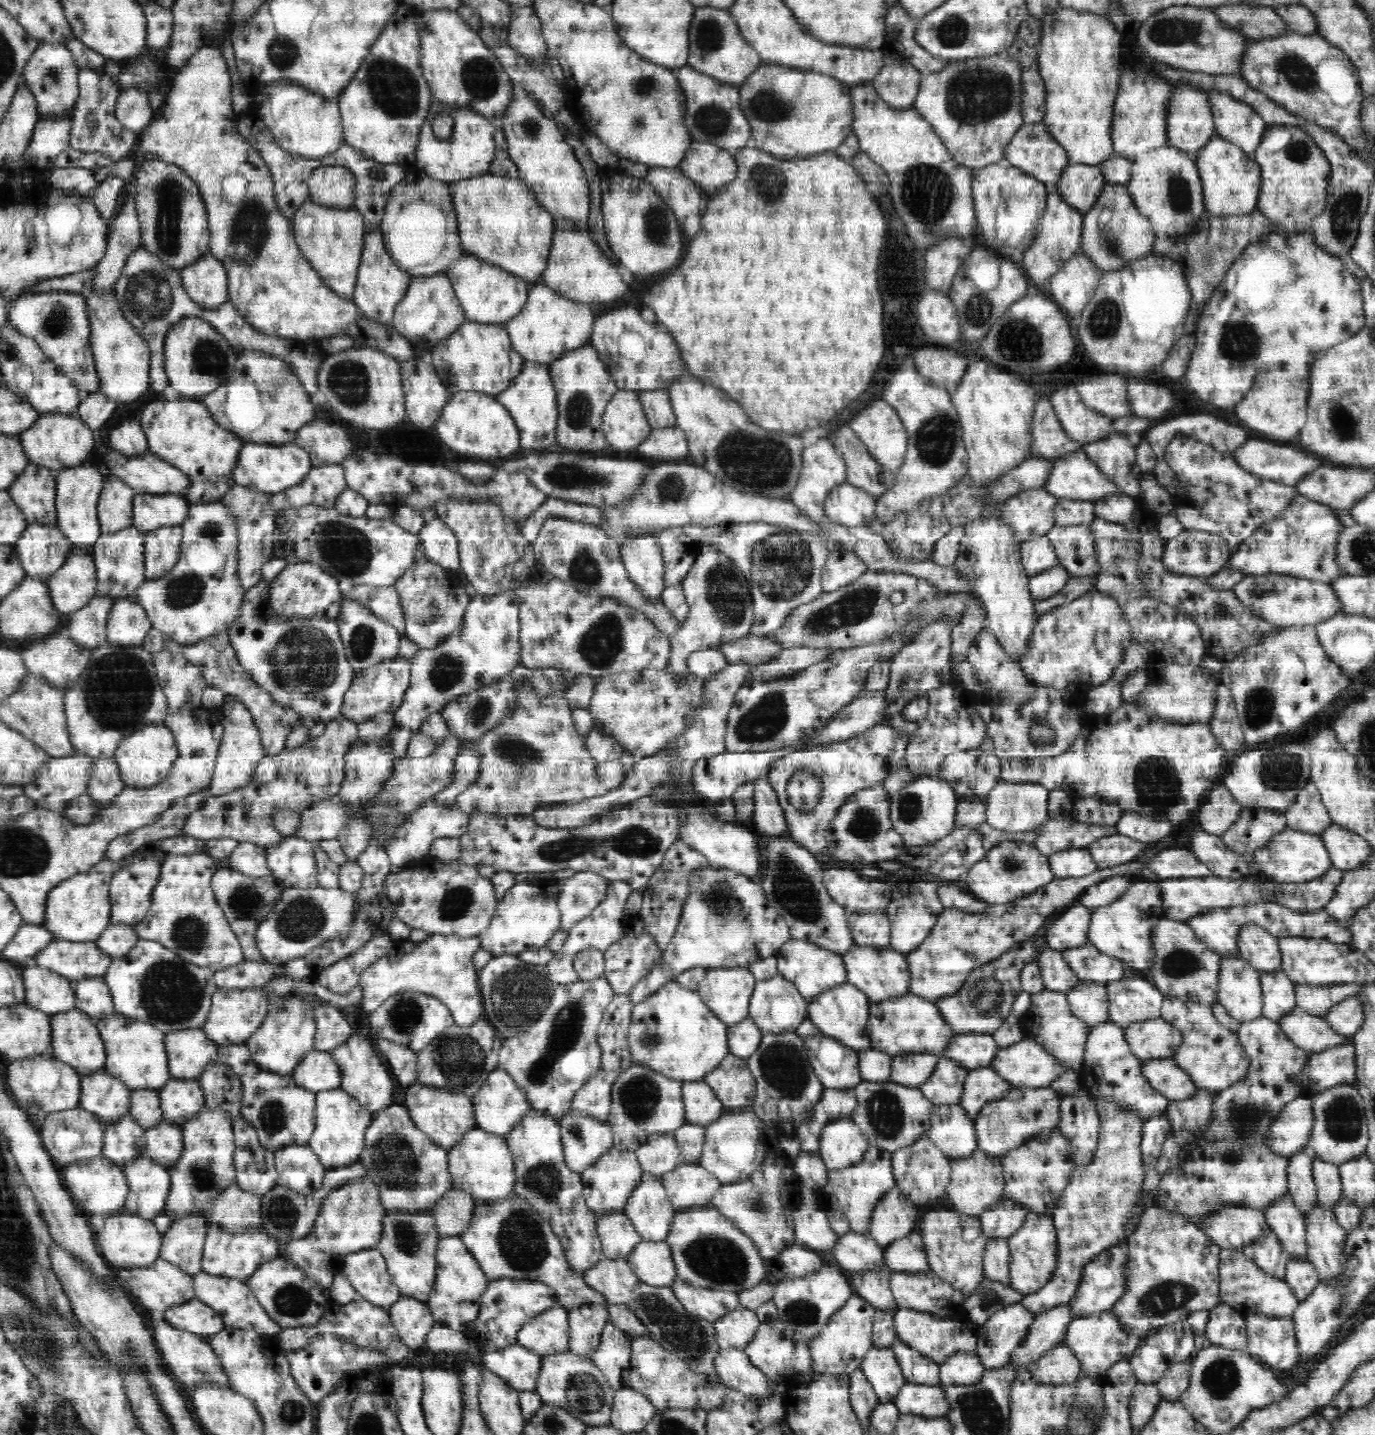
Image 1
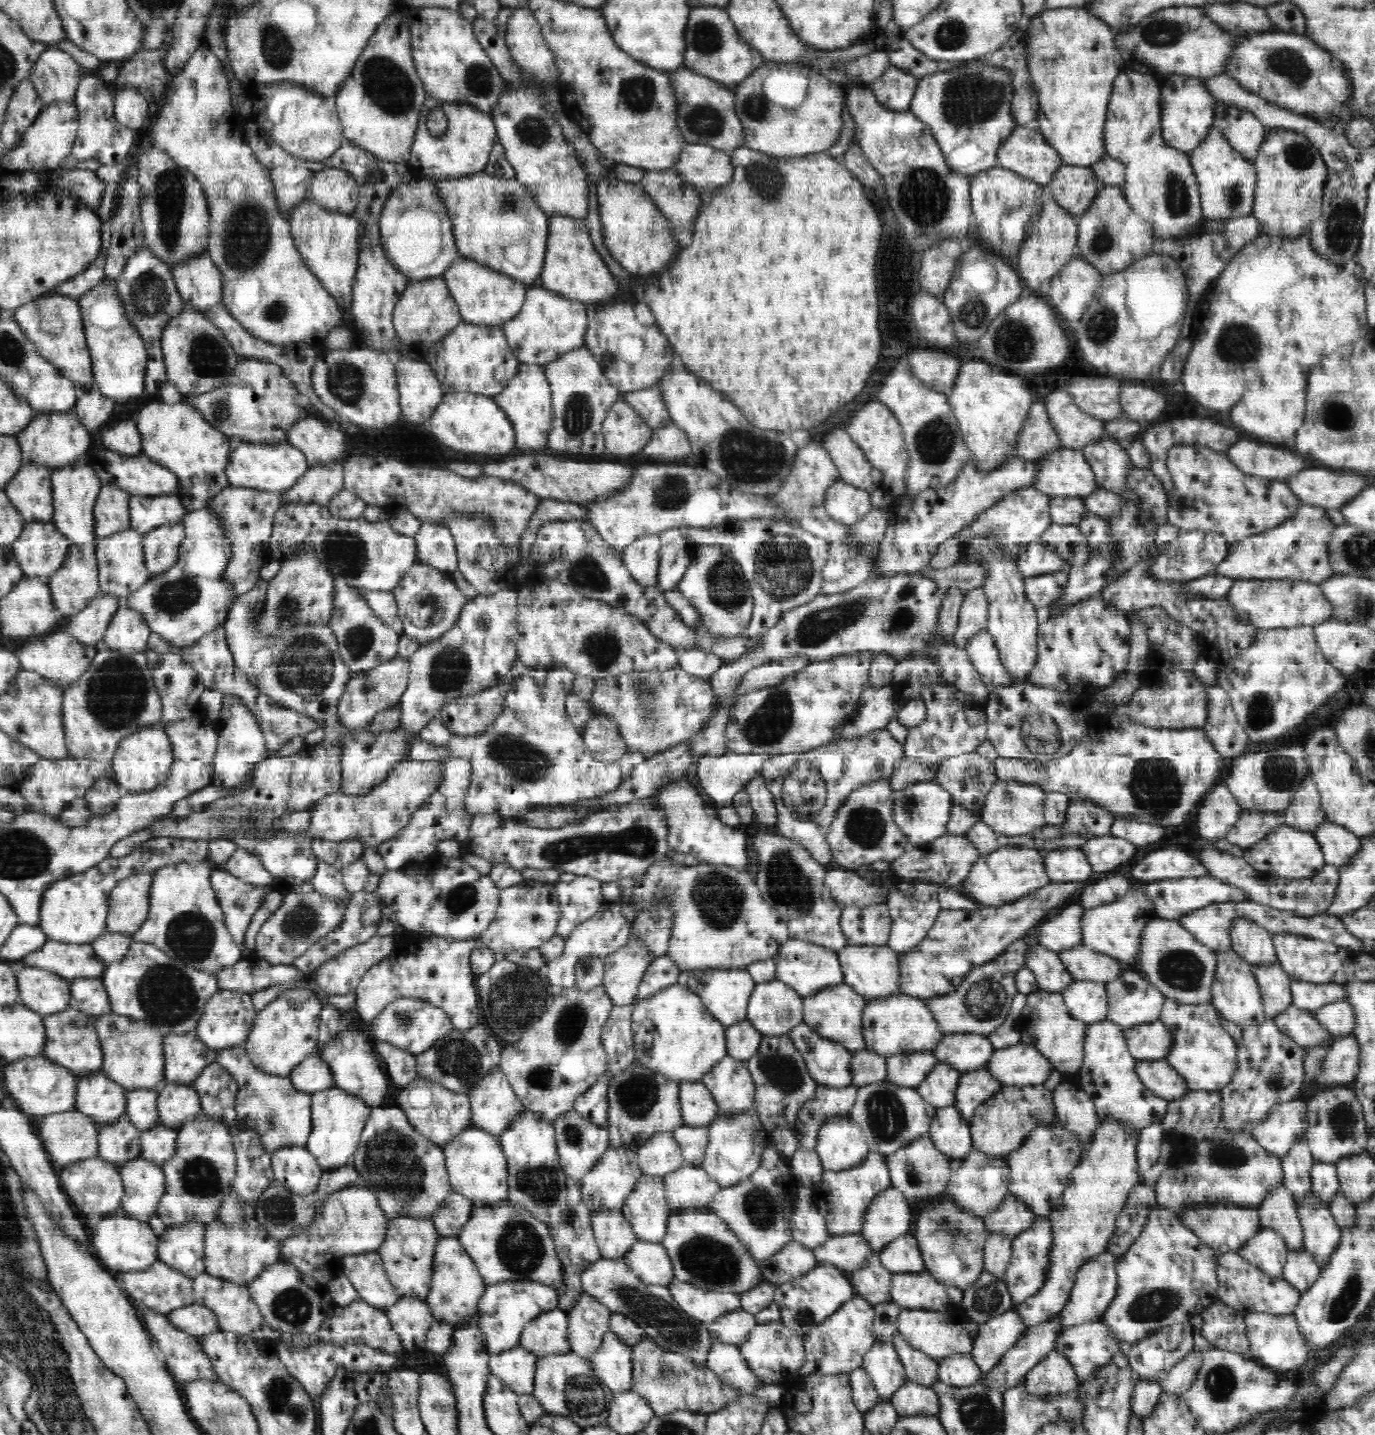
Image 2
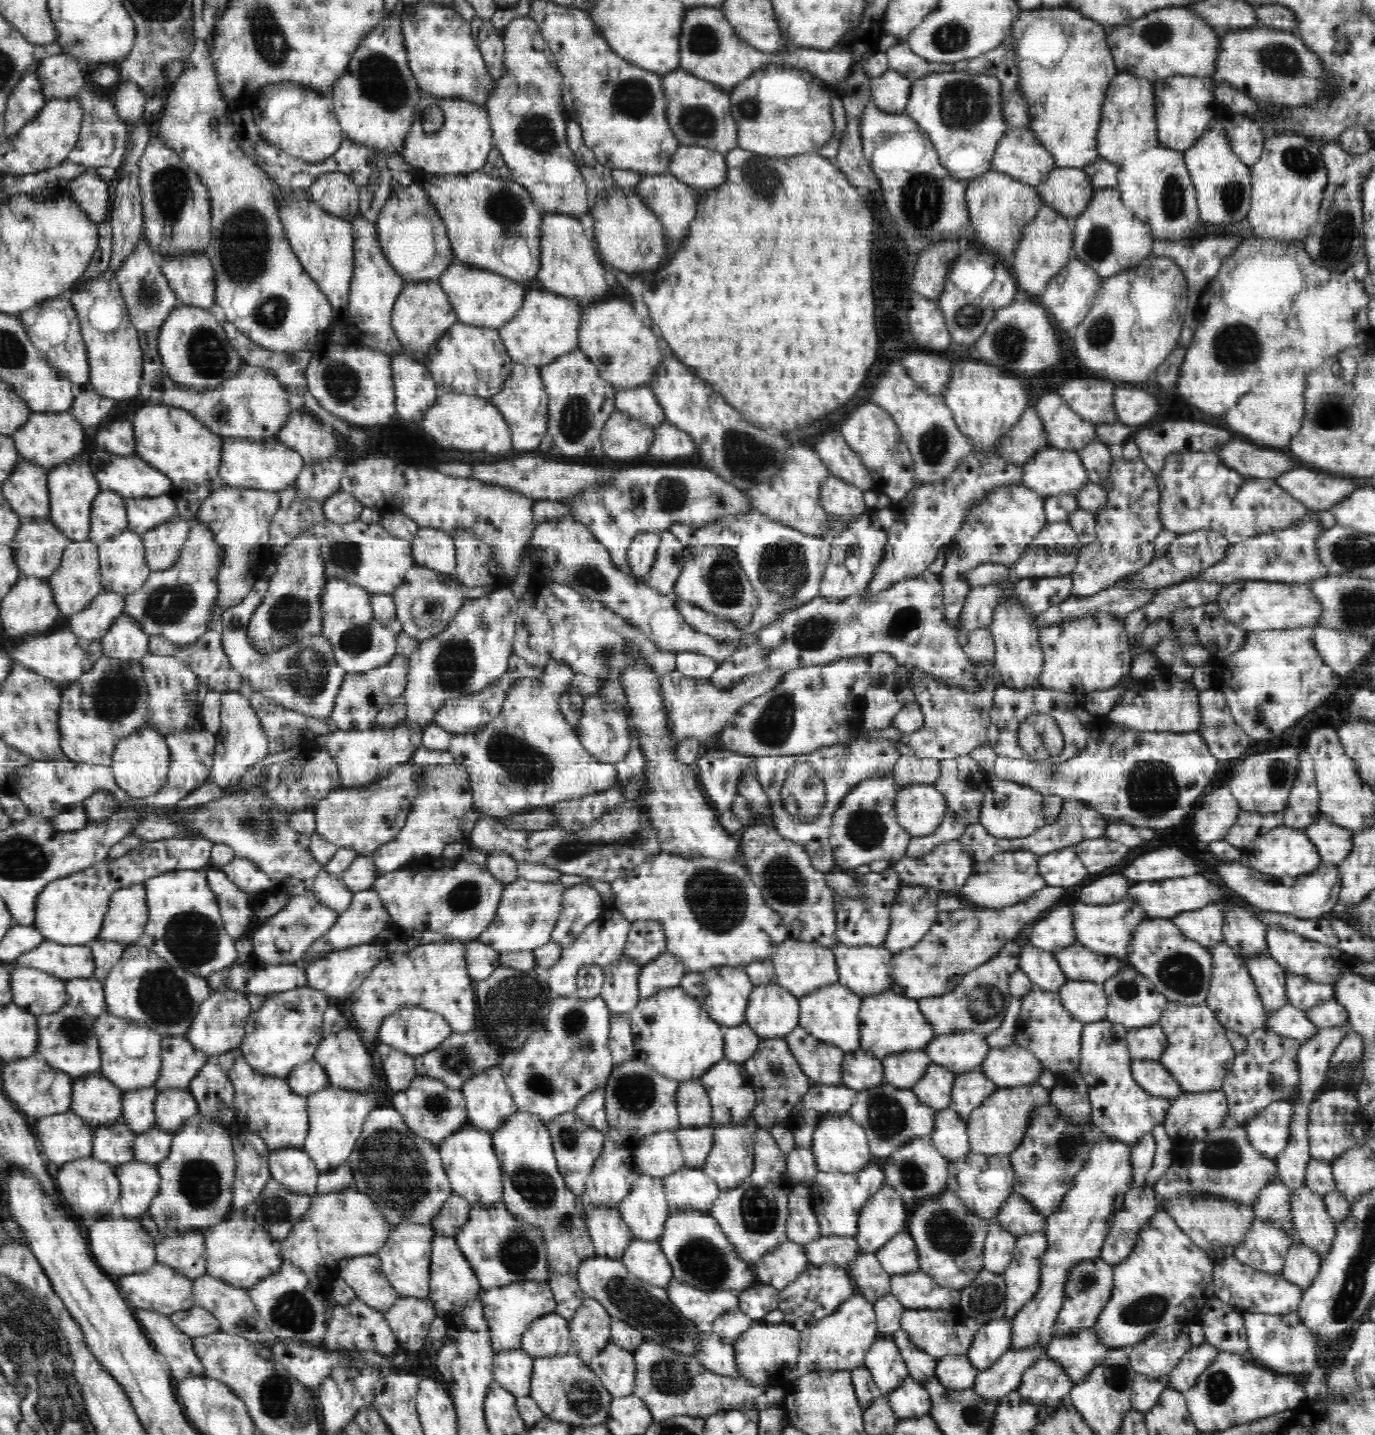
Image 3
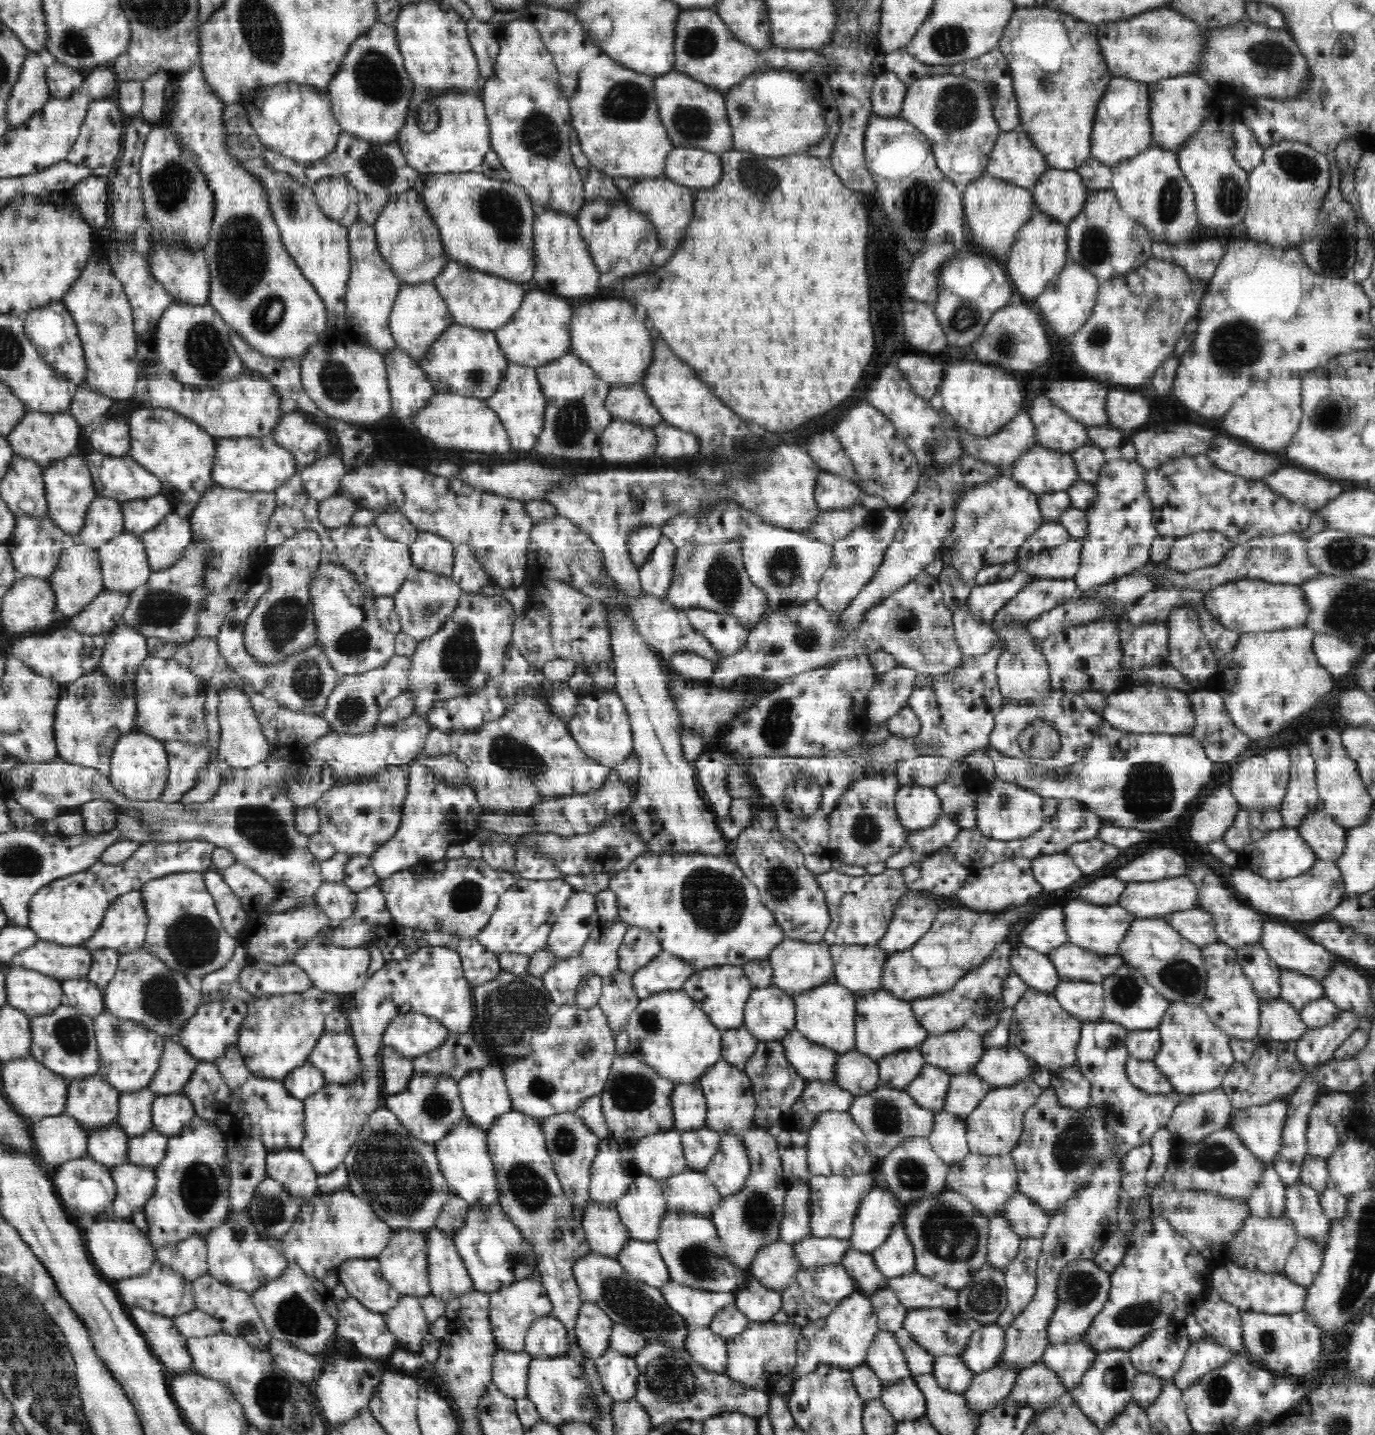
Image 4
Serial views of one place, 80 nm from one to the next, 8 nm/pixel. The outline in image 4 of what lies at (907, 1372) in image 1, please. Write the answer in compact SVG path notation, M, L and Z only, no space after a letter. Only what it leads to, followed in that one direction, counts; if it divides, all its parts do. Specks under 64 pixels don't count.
M898 1329L894 1332L894 1335L896 1335L898 1344L904 1351L906 1364L910 1369L911 1376L930 1374L934 1366L935 1356L922 1348L906 1329Z

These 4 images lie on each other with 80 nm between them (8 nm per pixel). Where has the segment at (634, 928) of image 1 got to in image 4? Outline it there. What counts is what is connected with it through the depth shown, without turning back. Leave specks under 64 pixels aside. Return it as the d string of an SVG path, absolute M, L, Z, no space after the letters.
M617 969L602 979L598 1007L602 1009L604 1017L608 1020L614 1037L625 1030L627 1019L640 1002L632 986L632 975Z

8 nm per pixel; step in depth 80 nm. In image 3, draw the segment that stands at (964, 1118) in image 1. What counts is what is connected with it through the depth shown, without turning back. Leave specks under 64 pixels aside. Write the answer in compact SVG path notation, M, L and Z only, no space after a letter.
M950 1107L937 1109L933 1132L929 1135L932 1145L949 1161L962 1160L971 1153L967 1121Z

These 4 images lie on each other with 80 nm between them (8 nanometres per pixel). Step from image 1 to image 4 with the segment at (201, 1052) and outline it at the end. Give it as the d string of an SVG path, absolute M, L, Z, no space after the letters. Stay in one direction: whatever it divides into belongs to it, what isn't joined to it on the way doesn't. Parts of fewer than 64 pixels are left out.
M167 1037L160 1067L147 1089L157 1096L181 1093L200 1063L175 1039Z

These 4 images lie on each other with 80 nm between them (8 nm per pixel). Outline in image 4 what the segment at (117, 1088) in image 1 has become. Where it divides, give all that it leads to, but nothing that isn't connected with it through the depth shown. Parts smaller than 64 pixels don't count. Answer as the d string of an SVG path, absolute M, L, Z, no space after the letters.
M98 1074L69 1080L67 1085L64 1113L78 1120L86 1132L116 1122L121 1091L106 1083Z

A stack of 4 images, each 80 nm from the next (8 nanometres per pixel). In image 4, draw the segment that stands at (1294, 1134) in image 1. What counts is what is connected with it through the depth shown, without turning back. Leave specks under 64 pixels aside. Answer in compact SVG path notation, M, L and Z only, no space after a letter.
M1285 1098L1250 1108L1232 1109L1228 1127L1258 1160L1270 1164L1281 1150L1286 1113Z

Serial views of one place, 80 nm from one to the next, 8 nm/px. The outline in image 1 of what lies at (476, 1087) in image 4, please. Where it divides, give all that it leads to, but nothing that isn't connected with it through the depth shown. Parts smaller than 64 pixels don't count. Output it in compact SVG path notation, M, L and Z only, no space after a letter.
M501 1069L490 1072L486 1082L471 1099L477 1126L496 1135L504 1136L512 1132L516 1124L532 1110L532 1104L529 1103L526 1093L514 1082L514 1078L508 1072Z

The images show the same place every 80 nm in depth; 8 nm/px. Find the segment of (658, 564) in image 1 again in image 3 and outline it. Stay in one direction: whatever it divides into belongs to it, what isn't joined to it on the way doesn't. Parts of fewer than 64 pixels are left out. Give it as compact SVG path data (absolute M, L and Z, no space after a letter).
M644 532L632 539L628 550L628 565L636 579L645 579L651 571L660 546L659 532Z

